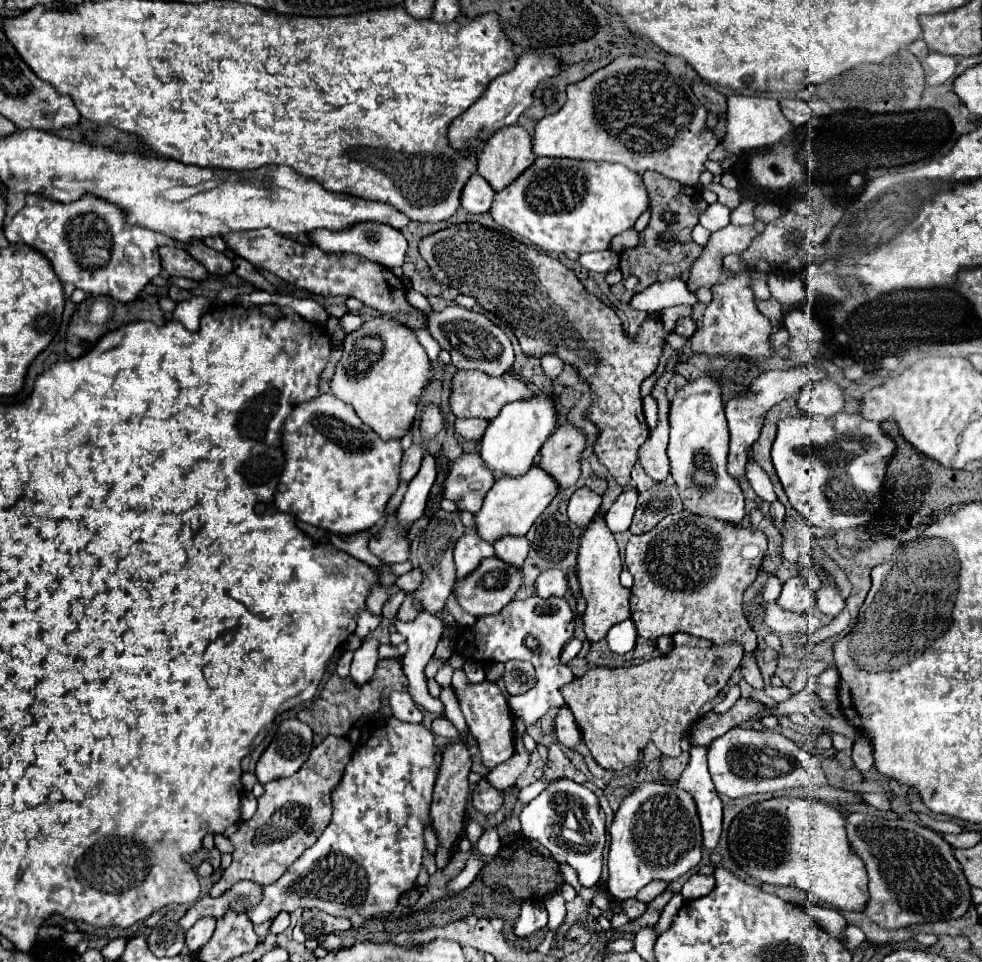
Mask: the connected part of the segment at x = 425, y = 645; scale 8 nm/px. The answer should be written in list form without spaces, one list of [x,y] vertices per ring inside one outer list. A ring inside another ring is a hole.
[[[420,614],[414,622],[397,621],[395,627],[400,634],[406,636],[406,644],[408,644],[408,652],[402,656],[402,670],[404,670],[406,678],[408,678],[406,692],[412,696],[412,700],[420,708],[424,708],[424,710],[428,710],[432,714],[444,714],[444,704],[438,698],[430,696],[430,692],[426,688],[426,676],[424,676],[424,668],[426,668],[428,660],[432,658],[434,648],[436,648],[438,640],[440,640],[440,636],[444,632],[444,624],[440,624],[440,618],[436,618],[434,614]]]

